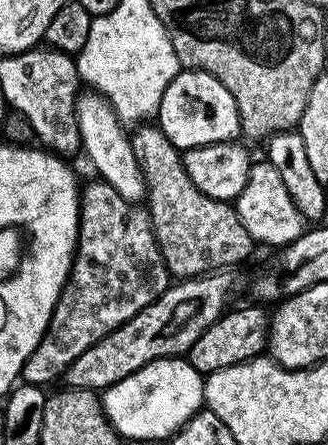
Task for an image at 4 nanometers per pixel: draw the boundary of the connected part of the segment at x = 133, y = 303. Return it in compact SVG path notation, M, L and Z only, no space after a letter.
M100 180L92 181L86 186L84 183L80 191L81 214L77 217L77 249L73 251L73 267L69 270L69 279L61 289L45 335L39 340L35 352L27 356L21 369L20 381L30 382L32 386L45 388L48 387L48 382L53 382L56 378L58 381L71 360L76 360L81 353L87 352L87 348L91 348L91 344L98 342L105 334L115 332L115 328L151 305L171 285L171 275L157 246L148 213L125 200L111 184Z

